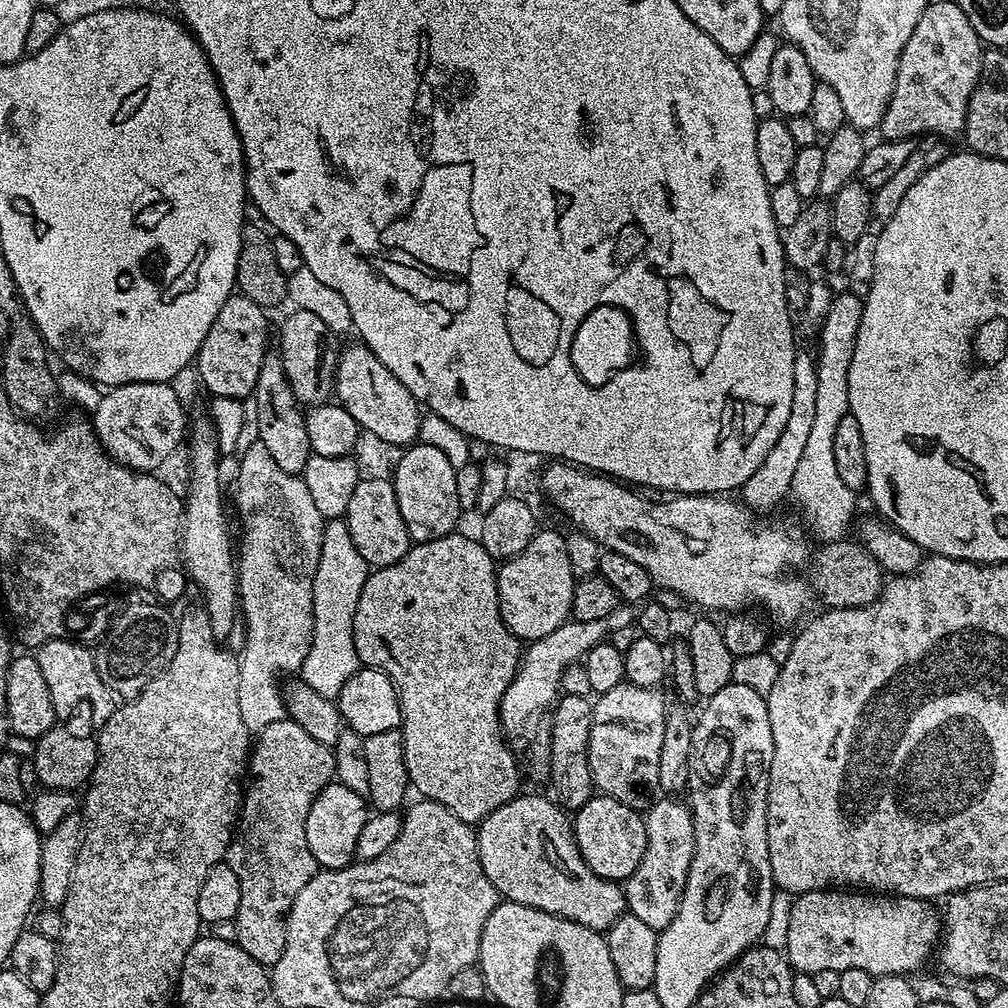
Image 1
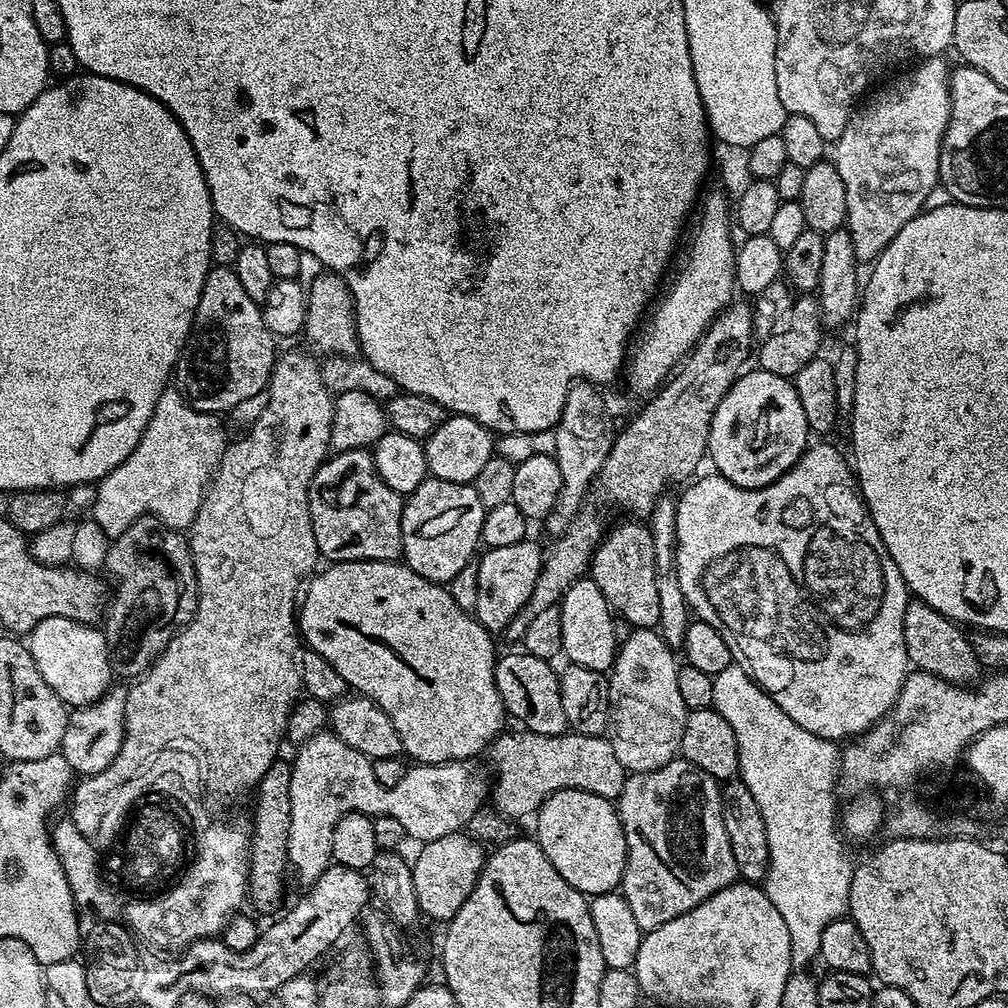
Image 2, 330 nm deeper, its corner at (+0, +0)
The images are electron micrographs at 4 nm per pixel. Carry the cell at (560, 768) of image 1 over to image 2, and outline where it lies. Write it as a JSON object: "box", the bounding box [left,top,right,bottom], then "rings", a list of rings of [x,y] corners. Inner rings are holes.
{"box":[496,650,569,736],"rings":[[[517,650],[517,652],[508,652],[499,657],[498,663],[496,665],[496,675],[498,677],[498,683],[500,686],[500,693],[502,694],[502,698],[504,699],[504,711],[507,713],[509,717],[512,716],[516,720],[521,720],[523,727],[527,729],[529,732],[533,732],[534,734],[546,734],[547,736],[562,736],[565,735],[569,731],[568,727],[568,719],[566,718],[566,710],[562,707],[562,690],[560,689],[560,677],[558,675],[557,669],[552,669],[553,665],[549,663],[547,660],[543,660],[542,658],[534,658],[534,654],[530,654],[529,652],[523,650]]]}

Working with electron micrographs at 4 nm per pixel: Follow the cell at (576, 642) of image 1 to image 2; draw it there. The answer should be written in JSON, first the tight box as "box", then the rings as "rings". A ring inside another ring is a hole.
{"box":[288,730,490,886],"rings":[[[331,730],[314,734],[295,750],[296,760],[291,761],[290,774],[288,862],[304,886],[310,886],[327,870],[332,860],[334,826],[346,814],[389,816],[402,824],[409,837],[427,842],[467,829],[470,818],[485,807],[490,796],[489,773],[487,776],[475,759],[416,764],[409,767],[406,778],[387,788],[374,778],[372,761],[354,746],[346,746]]]}

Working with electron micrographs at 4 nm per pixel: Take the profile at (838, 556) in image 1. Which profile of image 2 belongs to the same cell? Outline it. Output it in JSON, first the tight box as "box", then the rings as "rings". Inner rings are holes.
{"box":[904,598,982,685],"rings":[[[915,598],[909,599],[904,619],[904,637],[908,663],[913,669],[929,672],[951,684],[971,685],[982,676],[980,659],[974,654],[971,639],[964,636],[965,629],[950,618],[938,614],[926,602]]]}

